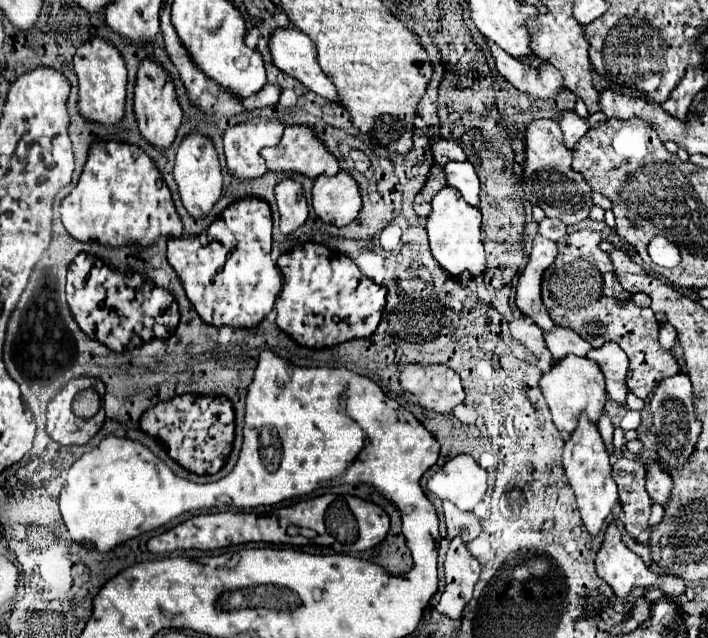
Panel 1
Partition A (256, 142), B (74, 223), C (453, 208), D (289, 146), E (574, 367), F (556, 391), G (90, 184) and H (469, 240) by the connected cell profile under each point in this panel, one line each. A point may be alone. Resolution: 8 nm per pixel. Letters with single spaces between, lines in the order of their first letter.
A
B G
C H
D
E F

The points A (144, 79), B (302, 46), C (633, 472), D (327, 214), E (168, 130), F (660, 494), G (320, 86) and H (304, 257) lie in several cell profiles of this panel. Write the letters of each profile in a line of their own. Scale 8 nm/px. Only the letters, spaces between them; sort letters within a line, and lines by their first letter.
A E
B G
C
D
F
H

